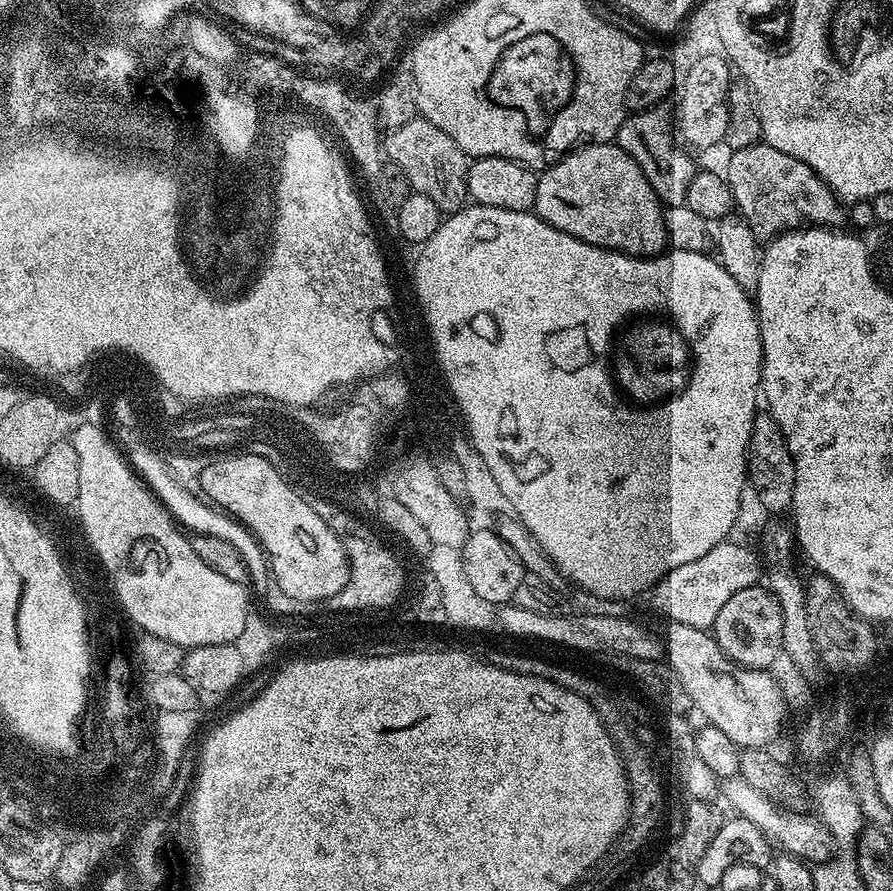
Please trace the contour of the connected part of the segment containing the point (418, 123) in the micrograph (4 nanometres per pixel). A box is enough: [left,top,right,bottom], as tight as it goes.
[383,118,470,214]

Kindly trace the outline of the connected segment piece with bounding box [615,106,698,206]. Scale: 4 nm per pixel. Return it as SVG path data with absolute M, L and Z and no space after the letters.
M657 106L629 115L622 122L615 143L626 154L630 154L634 162L638 162L661 205L671 206L687 201L690 182L696 177L698 165L687 156L689 153L682 147L674 131L673 113L666 109L667 107Z

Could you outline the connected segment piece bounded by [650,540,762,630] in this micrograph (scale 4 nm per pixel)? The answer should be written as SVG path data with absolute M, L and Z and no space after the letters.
M727 540L714 549L682 566L675 567L664 575L651 589L653 606L666 620L675 624L694 626L696 629L711 629L719 610L731 595L746 588L755 587L762 576L762 560L756 553L744 546Z

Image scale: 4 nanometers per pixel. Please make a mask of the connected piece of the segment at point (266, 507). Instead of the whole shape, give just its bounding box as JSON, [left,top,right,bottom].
[201,453,348,602]

